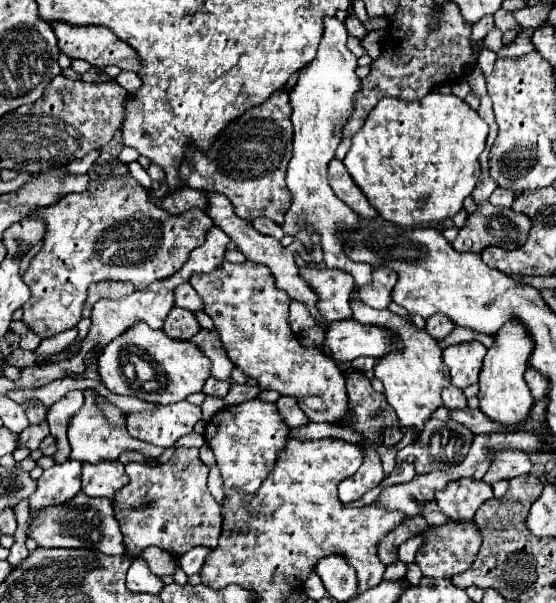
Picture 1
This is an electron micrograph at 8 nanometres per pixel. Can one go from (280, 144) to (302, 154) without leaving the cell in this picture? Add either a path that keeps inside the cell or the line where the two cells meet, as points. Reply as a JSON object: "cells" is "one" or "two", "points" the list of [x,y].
{"cells":"two","points":[[289,207],[292,203],[292,195],[286,184],[286,172],[292,157],[294,127],[291,121],[292,109],[291,105],[289,105],[288,93]]}

